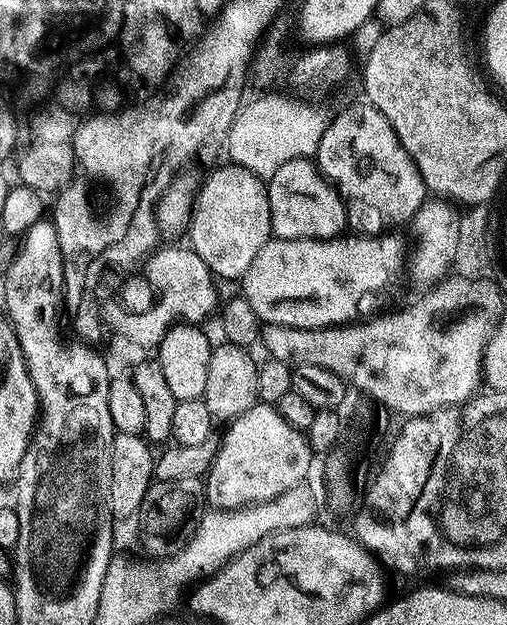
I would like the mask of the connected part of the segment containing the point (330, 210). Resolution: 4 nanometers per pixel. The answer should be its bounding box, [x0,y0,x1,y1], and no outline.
[266,158,347,238]

